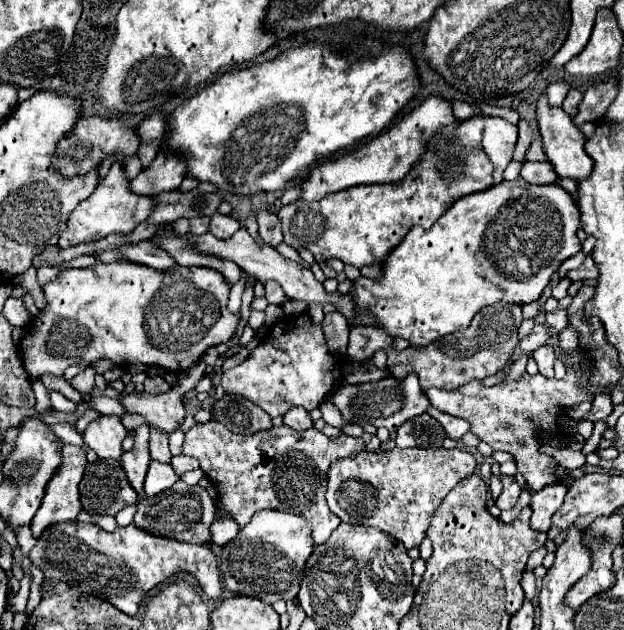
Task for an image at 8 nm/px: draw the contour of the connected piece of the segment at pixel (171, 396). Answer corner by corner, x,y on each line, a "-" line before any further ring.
204,360
196,362
184,376
178,388
166,392
166,394
148,394
148,392
128,392
120,394
120,404
130,414
140,414
148,420
152,428
158,428
162,432
174,432
180,428
184,420
184,404
182,396
198,384
198,380
206,374
207,364

